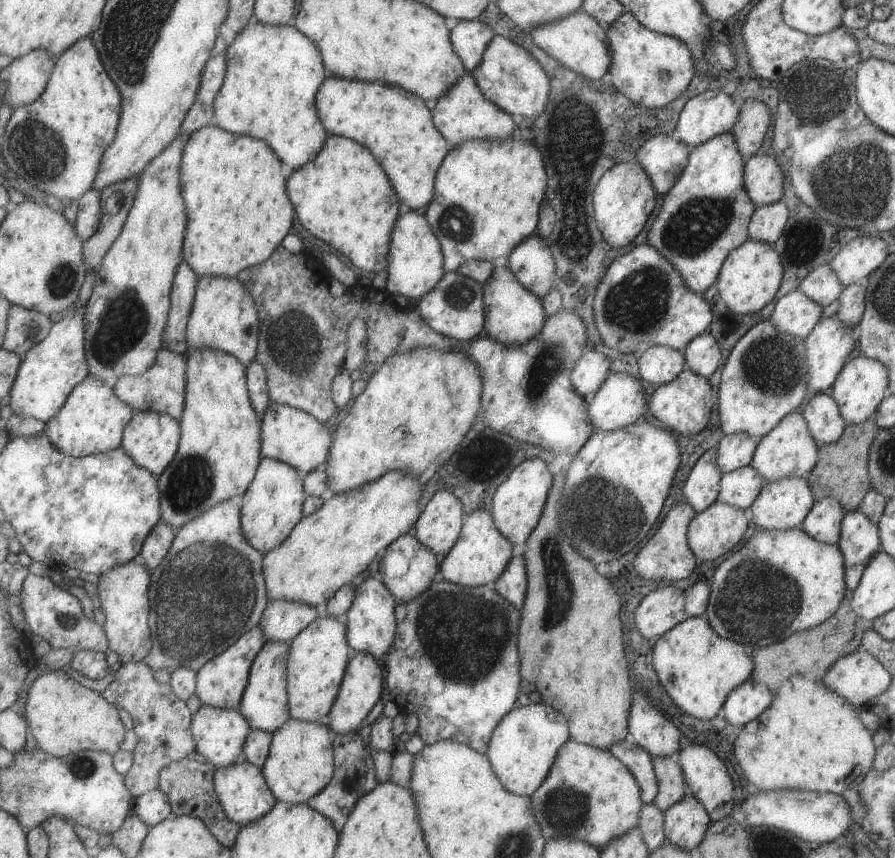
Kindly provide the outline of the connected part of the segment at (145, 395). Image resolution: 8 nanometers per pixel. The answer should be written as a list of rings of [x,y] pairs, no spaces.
[[[166,348],[158,350],[155,360],[141,374],[119,377],[112,386],[119,400],[126,402],[134,414],[137,411],[152,410],[165,413],[175,420],[181,418],[184,407],[184,392],[186,385],[186,356]]]

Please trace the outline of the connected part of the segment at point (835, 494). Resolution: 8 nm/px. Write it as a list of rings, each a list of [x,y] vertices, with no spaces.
[[[872,417],[863,422],[846,424],[841,436],[835,441],[818,445],[818,459],[805,476],[813,498],[834,498],[845,511],[857,511],[865,493],[872,488],[867,470],[868,450],[879,428]]]

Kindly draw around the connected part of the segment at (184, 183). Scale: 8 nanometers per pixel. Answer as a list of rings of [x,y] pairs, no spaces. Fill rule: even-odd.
[[[205,126],[193,131],[184,142],[180,160],[180,187],[187,217],[182,260],[199,277],[227,278],[233,278],[240,270],[263,262],[293,224],[294,210],[285,194],[285,180],[279,158],[275,158],[263,140],[230,133],[217,126]]]

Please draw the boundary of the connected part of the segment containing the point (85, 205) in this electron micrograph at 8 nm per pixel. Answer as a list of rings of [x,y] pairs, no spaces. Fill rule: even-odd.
[[[87,189],[77,198],[77,211],[74,221],[75,234],[86,241],[97,228],[100,217],[100,193]]]

